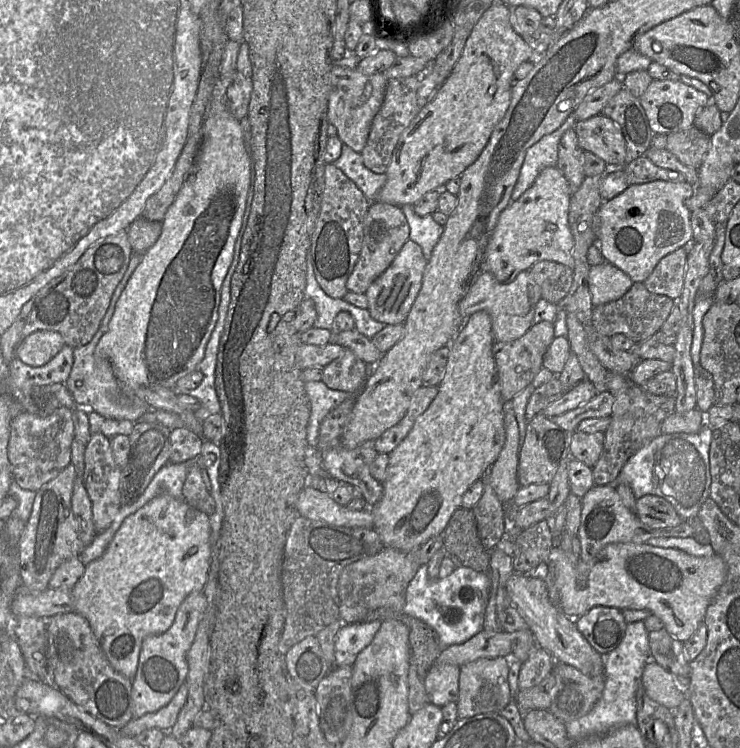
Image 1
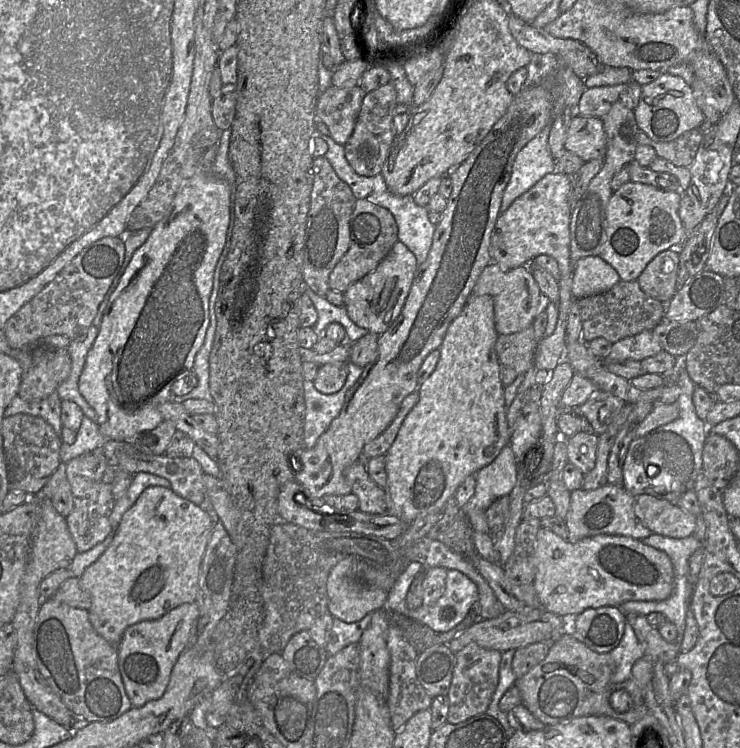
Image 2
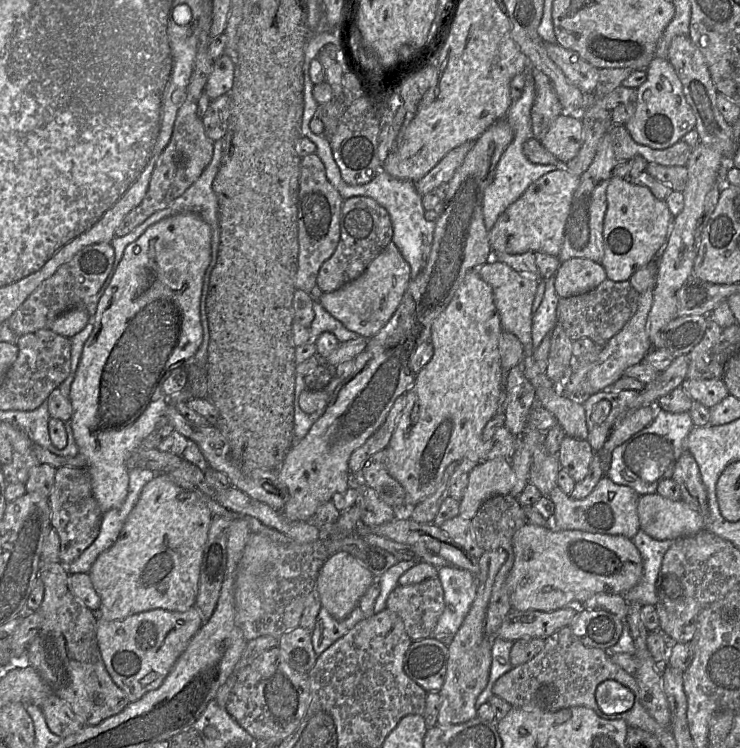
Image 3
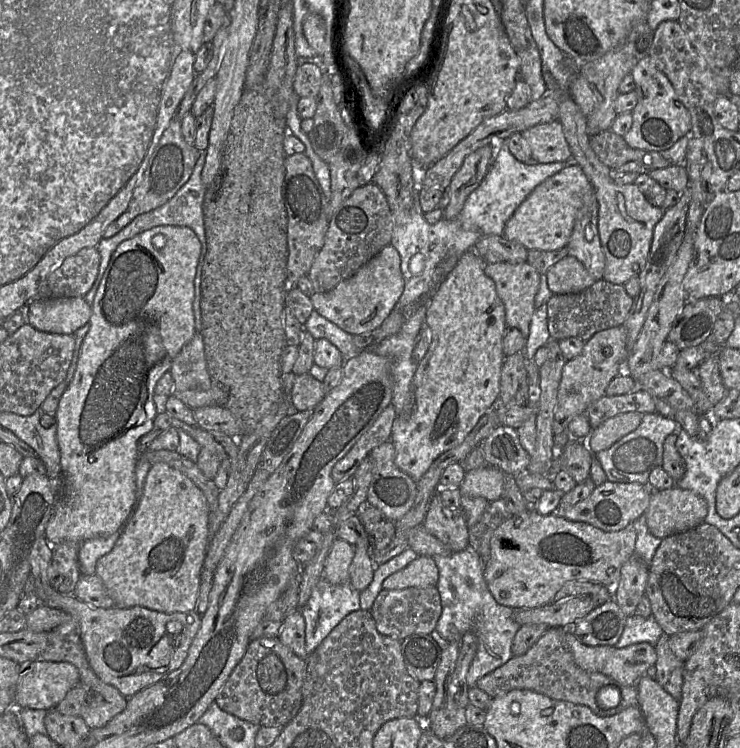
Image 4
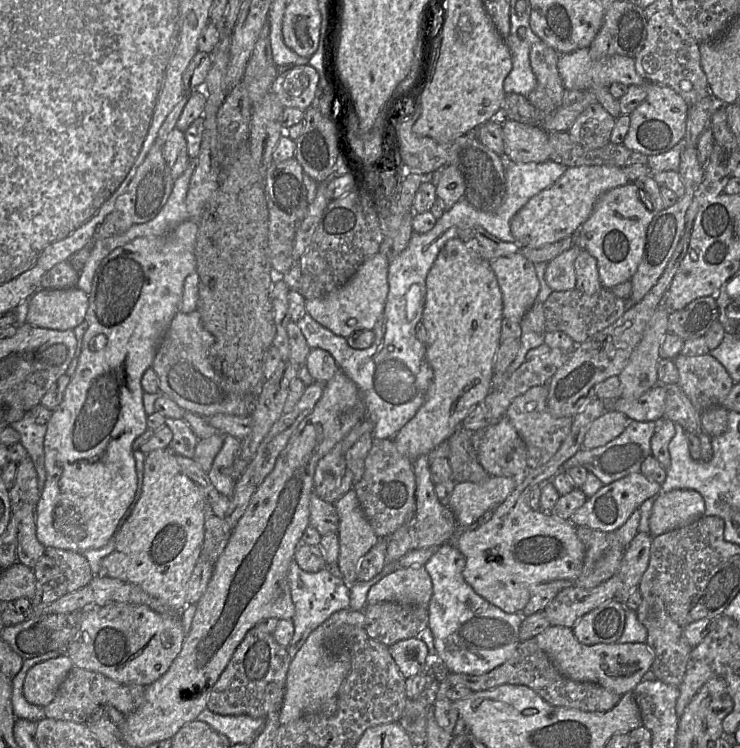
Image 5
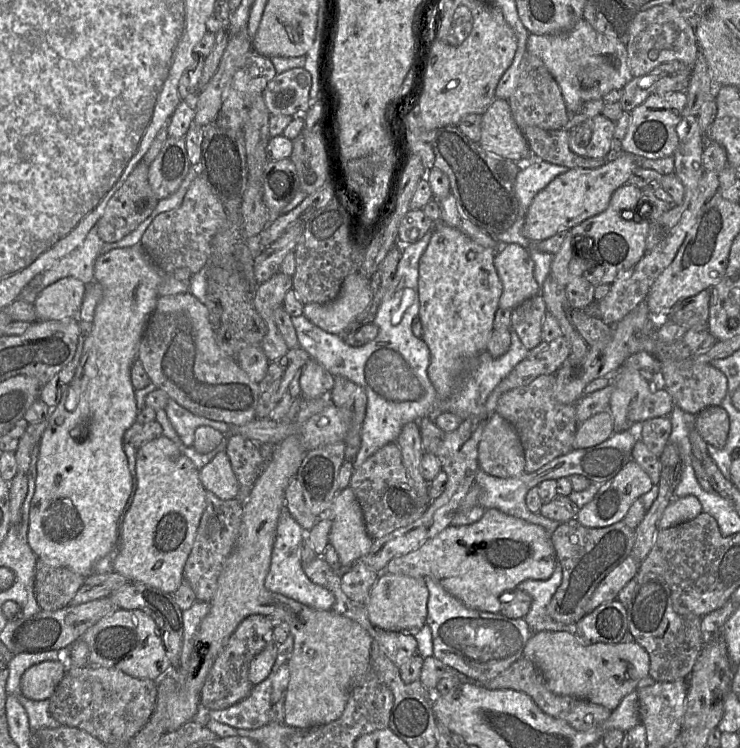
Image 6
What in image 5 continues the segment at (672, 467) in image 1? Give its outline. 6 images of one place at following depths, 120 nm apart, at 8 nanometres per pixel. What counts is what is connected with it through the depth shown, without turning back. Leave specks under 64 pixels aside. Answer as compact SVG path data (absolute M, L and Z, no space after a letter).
M629 421L626 429L616 439L602 447L591 450L579 450L562 465L560 471L567 472L570 468L582 466L598 477L604 485L608 485L630 474L639 473L643 461L652 455L650 441L655 427L656 422L654 421Z

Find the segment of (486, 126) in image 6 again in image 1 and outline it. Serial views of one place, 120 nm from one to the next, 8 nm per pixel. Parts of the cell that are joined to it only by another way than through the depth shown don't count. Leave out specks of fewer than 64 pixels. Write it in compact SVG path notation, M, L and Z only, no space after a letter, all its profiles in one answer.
M603 114L587 120L577 121L573 127L578 143L583 151L590 152L603 159L611 168L623 168L626 163L626 143L620 126Z

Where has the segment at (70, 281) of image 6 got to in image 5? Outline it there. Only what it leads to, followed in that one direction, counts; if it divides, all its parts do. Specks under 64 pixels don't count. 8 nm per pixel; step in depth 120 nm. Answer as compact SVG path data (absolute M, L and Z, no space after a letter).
M78 287L39 289L28 300L26 323L39 328L73 330L85 320L88 309L88 295Z

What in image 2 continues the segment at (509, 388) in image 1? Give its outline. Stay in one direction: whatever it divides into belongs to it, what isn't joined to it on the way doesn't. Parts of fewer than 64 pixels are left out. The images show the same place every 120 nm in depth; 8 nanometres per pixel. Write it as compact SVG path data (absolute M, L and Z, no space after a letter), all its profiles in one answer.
M532 325L521 332L499 334L495 349L501 380L505 387L534 365L537 345Z

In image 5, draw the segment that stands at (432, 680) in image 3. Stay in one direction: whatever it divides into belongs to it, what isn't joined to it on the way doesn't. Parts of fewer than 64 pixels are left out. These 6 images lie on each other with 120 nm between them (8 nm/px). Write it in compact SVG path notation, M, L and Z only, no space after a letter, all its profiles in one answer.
M417 637L401 640L388 647L401 674L406 679L426 671L431 664L432 657L426 643Z

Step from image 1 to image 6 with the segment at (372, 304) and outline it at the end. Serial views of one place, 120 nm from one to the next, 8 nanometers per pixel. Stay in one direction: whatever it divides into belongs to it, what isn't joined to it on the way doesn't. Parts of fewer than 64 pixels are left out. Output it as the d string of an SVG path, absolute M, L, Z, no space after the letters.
M355 272L346 277L336 299L326 304L304 305L303 315L322 330L344 335L372 301L370 279Z

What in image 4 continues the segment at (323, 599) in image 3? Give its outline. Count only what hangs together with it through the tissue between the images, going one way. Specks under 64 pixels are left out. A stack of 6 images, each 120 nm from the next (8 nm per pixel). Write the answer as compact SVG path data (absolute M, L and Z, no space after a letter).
M337 538L329 551L323 569L323 578L331 584L349 582L349 567L354 557L354 546Z

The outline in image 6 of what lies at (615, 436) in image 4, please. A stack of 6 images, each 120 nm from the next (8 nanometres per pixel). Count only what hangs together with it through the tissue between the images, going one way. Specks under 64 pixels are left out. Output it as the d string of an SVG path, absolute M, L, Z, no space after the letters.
M606 410L580 424L574 440L574 449L596 446L609 439L614 432L613 418Z

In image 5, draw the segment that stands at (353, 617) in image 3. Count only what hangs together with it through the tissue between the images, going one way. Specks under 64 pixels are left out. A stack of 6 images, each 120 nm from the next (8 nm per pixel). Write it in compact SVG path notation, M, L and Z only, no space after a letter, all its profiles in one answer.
M295 559L289 565L288 581L295 614L292 619L294 634L286 648L293 658L314 629L336 611L350 608L351 586L347 585L343 578L333 575L327 567L315 573L306 572L300 568Z

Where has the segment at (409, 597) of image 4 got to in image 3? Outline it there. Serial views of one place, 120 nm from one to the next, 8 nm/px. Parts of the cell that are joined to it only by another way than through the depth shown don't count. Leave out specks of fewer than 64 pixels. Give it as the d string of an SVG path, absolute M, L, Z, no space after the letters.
M438 576L417 584L398 585L387 598L387 609L403 620L412 641L432 635L444 607L444 592Z

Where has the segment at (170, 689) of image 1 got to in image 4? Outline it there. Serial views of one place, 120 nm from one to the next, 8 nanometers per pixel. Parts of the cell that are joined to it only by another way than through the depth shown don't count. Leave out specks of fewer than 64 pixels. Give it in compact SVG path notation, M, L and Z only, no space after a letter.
M29 577L25 592L37 595L40 605L65 611L77 621L88 662L96 675L129 698L176 670L185 660L200 627L197 611L165 613L142 606L129 608L91 607L73 594L61 594L50 585L41 585Z

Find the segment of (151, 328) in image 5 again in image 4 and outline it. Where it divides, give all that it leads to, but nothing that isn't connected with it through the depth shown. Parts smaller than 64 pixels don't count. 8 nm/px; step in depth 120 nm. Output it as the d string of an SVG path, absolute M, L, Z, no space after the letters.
M158 226L121 242L113 252L91 305L92 314L88 322L90 328L83 340L73 379L60 398L55 412L56 439L60 452L64 494L55 505L46 525L45 538L52 547L64 542L82 543L91 538L110 535L122 529L127 519L131 517L136 497L135 469L140 455L138 453L138 440L152 429L154 419L158 415L153 399L156 384L169 371L174 358L196 333L193 313L194 280L201 251L201 242L191 228L185 226Z

